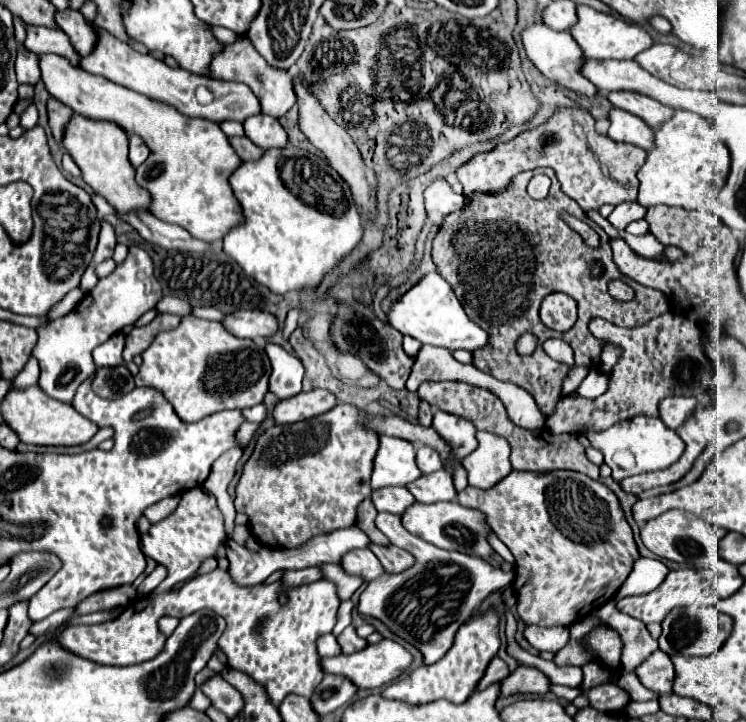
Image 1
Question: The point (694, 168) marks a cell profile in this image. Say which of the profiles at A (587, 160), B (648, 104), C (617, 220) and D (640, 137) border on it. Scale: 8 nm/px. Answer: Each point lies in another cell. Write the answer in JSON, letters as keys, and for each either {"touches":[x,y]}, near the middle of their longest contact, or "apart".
{"A":{"touches":[637,177]},"B":{"touches":[664,120]},"C":{"touches":[641,204]},"D":{"touches":[652,141]}}

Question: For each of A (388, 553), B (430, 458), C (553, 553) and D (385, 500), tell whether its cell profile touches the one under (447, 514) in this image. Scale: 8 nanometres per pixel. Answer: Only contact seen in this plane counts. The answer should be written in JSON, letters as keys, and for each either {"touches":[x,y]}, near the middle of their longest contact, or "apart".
{"A":"apart","B":"apart","C":{"touches":[479,510]},"D":{"touches":[407,507]}}

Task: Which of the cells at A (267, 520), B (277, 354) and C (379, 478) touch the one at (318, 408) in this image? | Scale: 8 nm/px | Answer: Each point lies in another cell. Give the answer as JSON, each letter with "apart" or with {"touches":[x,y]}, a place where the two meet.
{"A":{"touches":[308,418]},"B":{"touches":[292,396]},"C":"apart"}

